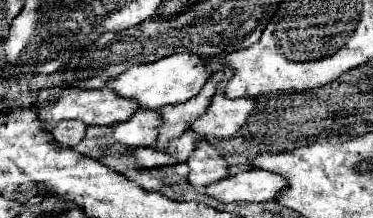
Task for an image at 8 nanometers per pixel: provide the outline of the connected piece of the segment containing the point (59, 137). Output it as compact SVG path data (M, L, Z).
M64 120L52 130L54 140L60 146L68 146L68 148L74 148L84 138L84 134L86 134L86 124L78 120Z

